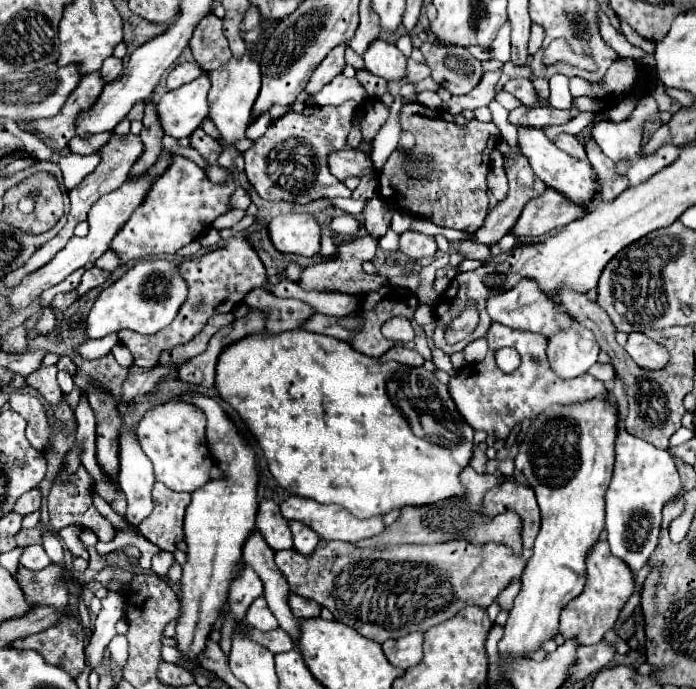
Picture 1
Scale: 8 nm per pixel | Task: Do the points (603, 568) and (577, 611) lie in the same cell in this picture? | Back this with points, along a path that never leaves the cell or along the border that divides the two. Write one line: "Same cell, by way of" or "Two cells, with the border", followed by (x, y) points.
Same cell, by way of (600, 602)

